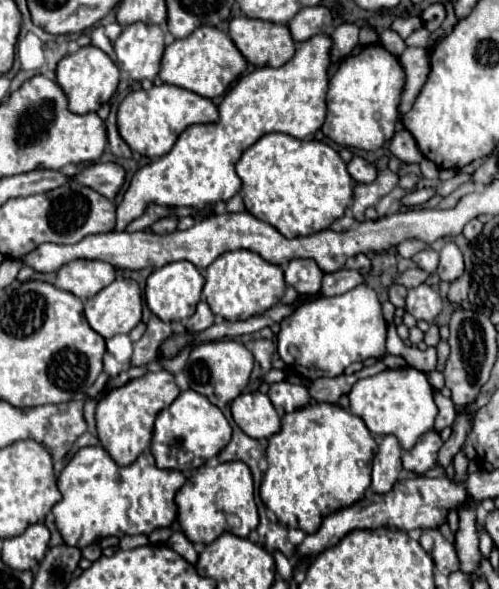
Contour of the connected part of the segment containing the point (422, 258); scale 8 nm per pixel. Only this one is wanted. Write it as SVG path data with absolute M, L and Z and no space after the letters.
M434 249L428 251L420 251L412 257L412 261L416 263L416 267L420 267L422 271L426 271L428 275L434 275L438 269L438 253Z

